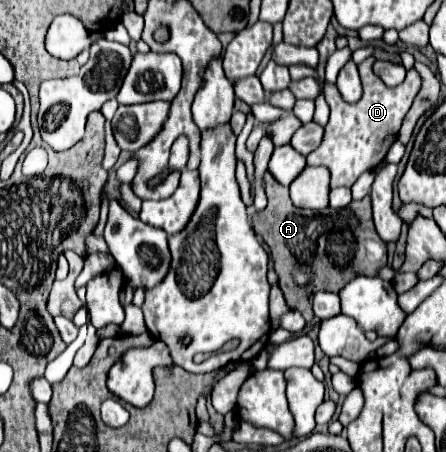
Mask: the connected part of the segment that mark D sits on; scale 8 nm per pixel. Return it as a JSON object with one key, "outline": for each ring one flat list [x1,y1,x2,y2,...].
{"outline":[[366,58,360,64,360,80,364,86,364,94,356,104,348,104,342,100,336,86,324,84,324,96,330,106,330,120,324,126,324,136,320,146,306,156,306,162,312,166,326,166,330,170,330,188,350,186,356,178,368,170,374,170,386,156,390,144,396,140,400,124,406,112,412,106,420,90,420,76,412,68,406,74,406,80,396,88,384,86,384,82,372,72,374,58]]}

